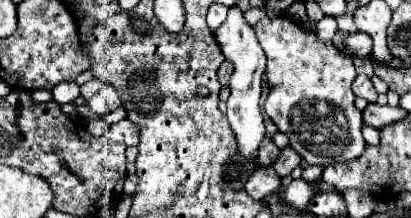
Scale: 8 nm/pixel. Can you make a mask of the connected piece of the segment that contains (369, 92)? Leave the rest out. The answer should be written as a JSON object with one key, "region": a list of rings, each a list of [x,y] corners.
{"region":[[[366,74],[356,76],[356,80],[352,84],[352,90],[354,90],[356,96],[366,98],[368,102],[376,102],[376,98],[378,98],[378,92],[374,90],[374,86],[372,86],[372,82],[370,82],[370,78]]]}

